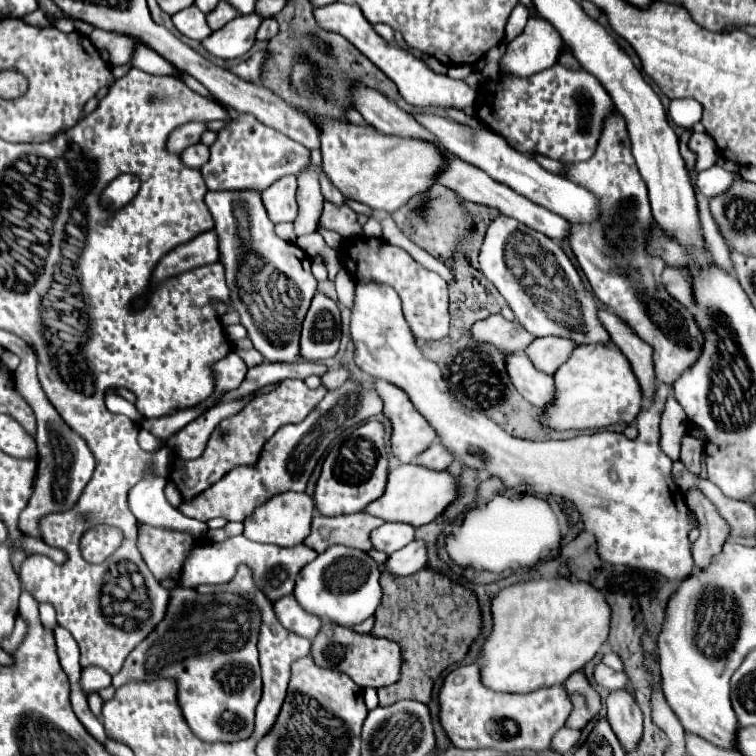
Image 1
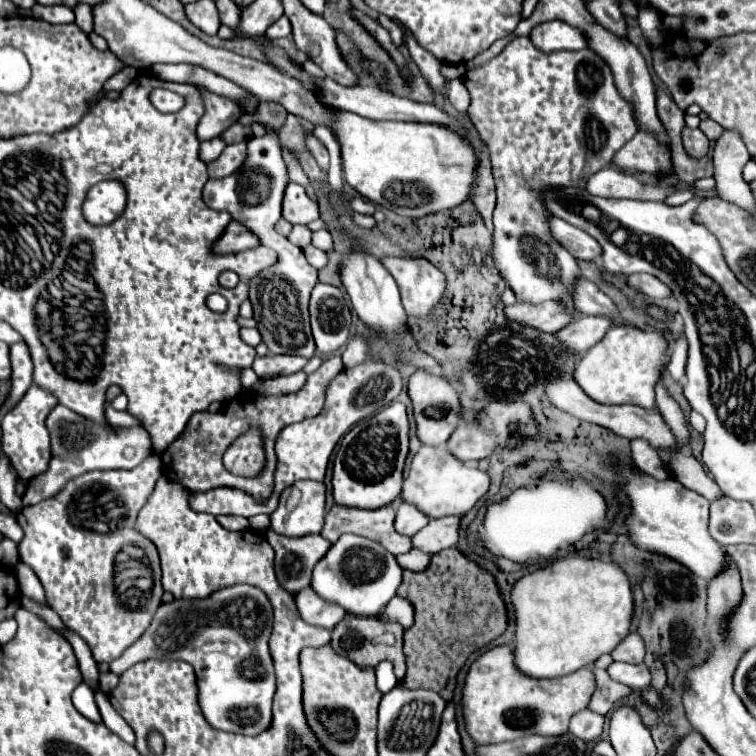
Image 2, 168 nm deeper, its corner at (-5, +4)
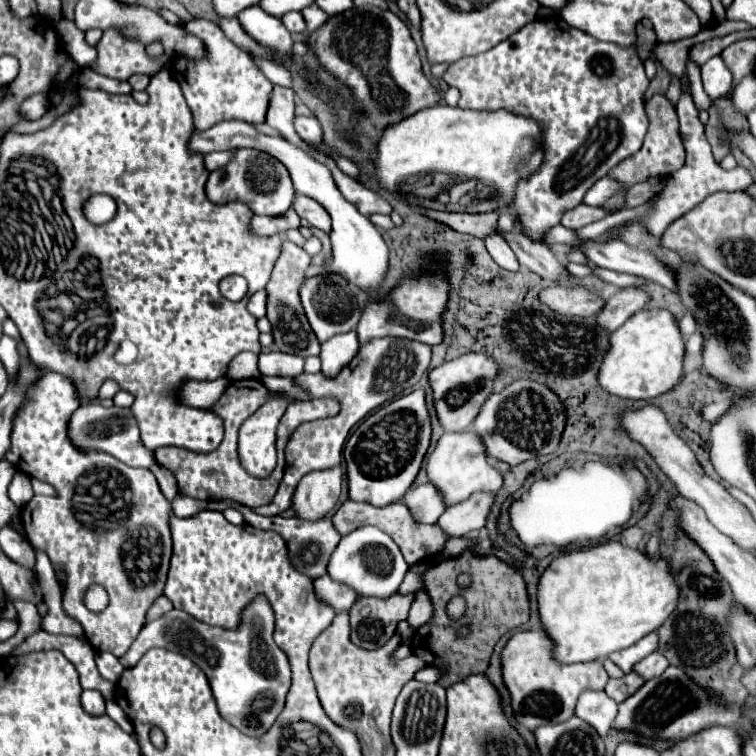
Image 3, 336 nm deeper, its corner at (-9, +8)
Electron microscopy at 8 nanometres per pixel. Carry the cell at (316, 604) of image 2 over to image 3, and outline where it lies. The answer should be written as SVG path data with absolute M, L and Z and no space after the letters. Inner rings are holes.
M330 575L318 577L314 581L314 589L322 601L328 601L328 605L332 605L336 609L336 613L348 611L354 605L354 601L360 597L354 589L350 589L344 583L334 581Z

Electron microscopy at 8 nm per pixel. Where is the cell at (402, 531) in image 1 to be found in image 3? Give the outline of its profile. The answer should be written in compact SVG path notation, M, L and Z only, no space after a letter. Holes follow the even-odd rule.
M426 483L408 491L404 497L404 503L420 523L436 523L446 509L446 503L440 497L440 491L432 483Z

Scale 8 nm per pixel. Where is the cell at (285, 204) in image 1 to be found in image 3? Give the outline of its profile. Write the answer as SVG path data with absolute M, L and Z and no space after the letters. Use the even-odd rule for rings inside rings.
M296 195L296 201L294 201L294 209L300 217L308 219L308 223L312 227L318 227L320 231L324 233L330 233L332 225L330 225L330 215L328 211L314 199L310 197L304 197L304 195Z

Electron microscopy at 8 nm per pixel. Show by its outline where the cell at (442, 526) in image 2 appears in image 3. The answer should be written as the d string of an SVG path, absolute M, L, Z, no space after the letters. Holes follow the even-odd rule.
M472 493L466 501L460 501L444 511L438 519L438 525L450 537L462 537L474 529L482 529L490 515L490 509L496 501L496 493Z

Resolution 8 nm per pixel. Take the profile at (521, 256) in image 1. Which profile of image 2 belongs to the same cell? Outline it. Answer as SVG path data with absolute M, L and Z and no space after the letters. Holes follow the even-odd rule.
M516 37L498 57L468 71L464 75L464 83L472 97L468 117L490 151L498 193L490 251L494 265L520 301L528 301L532 305L560 301L574 307L572 291L582 277L582 271L576 259L550 235L550 213L540 205L540 191L550 187L584 187L586 179L606 167L614 153L636 135L638 125L632 109L618 95L610 67L596 53L582 49L544 55L534 49L528 37Z

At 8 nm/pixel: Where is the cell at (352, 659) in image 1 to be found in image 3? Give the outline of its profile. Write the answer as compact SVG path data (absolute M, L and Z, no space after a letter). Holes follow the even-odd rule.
M394 593L386 599L360 597L350 609L352 641L364 649L378 649L396 631L396 625L408 617L414 593Z

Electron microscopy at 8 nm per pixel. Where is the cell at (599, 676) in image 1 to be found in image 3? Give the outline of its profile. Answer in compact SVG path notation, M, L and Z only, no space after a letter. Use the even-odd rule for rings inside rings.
M654 651L654 653L650 653L648 657L644 657L640 663L636 663L634 671L640 673L640 675L648 681L648 679L652 679L652 677L660 677L660 673L664 673L664 669L666 669L668 665L670 665L668 659L666 659L664 655L660 655L658 651Z

